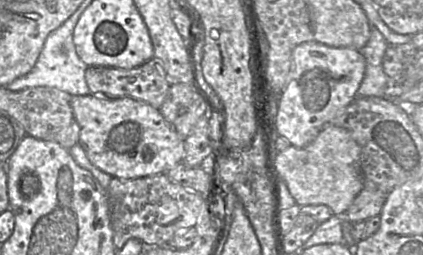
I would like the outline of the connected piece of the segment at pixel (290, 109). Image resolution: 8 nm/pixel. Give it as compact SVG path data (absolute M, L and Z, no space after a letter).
M314 40L292 51L288 83L277 105L275 127L290 145L302 148L312 142L324 127L356 98L365 73L365 58L360 50L331 47Z

